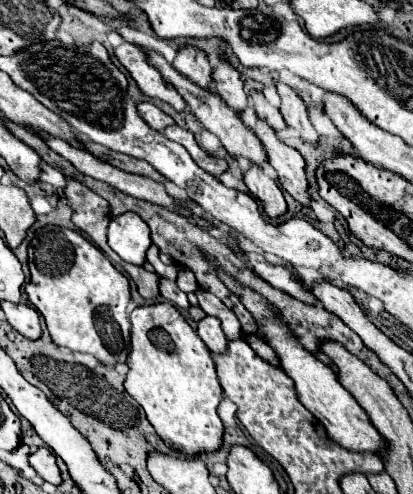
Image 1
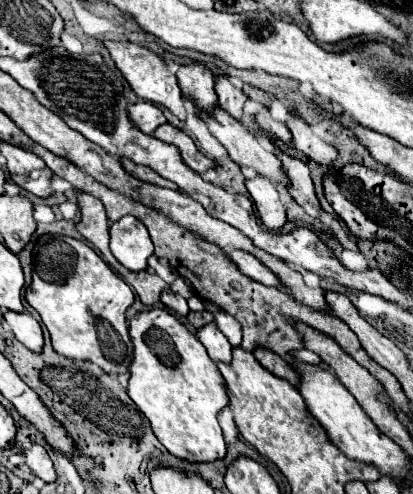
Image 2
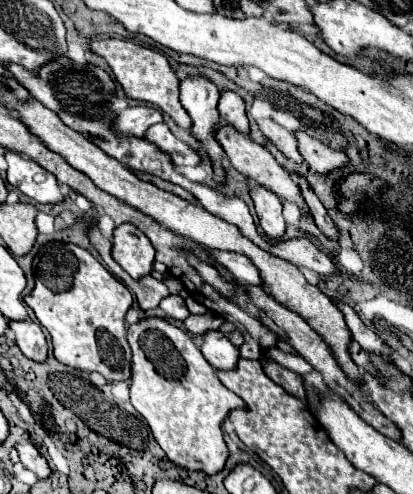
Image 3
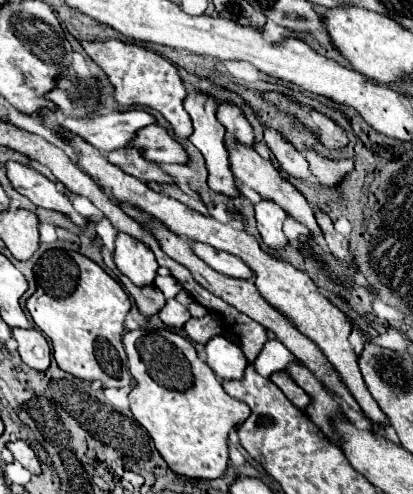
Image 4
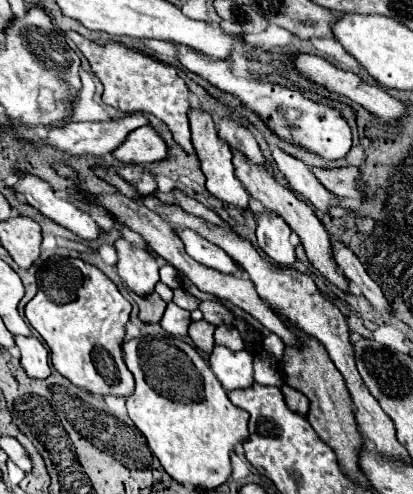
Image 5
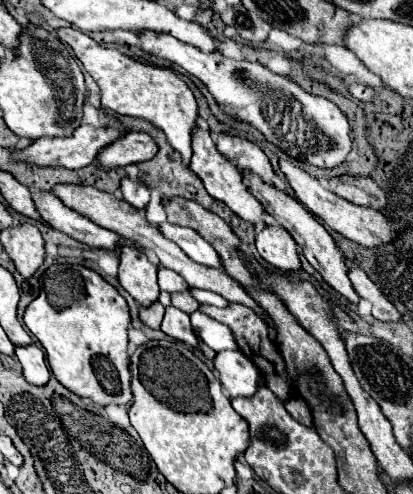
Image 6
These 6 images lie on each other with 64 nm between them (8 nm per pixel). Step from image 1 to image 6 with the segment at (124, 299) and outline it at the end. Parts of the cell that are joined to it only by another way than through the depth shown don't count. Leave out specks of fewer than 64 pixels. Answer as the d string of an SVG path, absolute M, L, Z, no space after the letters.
M52 266L42 276L42 292L32 300L24 312L24 324L40 340L46 350L52 374L70 392L80 398L90 398L96 406L130 406L130 354L128 354L128 326L130 312L126 300L118 294L114 286L102 280L96 272L82 266Z

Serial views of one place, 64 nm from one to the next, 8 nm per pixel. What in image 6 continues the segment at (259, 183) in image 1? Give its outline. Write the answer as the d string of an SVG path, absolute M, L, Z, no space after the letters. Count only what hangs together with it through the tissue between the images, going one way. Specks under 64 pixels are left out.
M268 224L268 228L260 228L256 234L256 248L260 256L280 272L300 272L300 256L298 246L288 236L288 232L276 224Z

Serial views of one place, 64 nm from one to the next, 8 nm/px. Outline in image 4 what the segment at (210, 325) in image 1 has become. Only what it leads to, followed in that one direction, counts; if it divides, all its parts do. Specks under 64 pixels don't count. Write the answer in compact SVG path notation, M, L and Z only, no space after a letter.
M214 336L206 344L206 358L208 366L220 380L242 380L248 360L238 344L230 342L224 336Z

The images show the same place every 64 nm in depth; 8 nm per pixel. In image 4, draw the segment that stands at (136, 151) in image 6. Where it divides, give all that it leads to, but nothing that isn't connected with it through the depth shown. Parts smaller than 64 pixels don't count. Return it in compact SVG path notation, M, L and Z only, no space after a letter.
M150 124L146 128L140 128L130 142L130 148L140 150L144 160L154 160L154 162L176 162L184 164L188 162L186 152L180 148L180 144L168 136L168 132L156 124Z

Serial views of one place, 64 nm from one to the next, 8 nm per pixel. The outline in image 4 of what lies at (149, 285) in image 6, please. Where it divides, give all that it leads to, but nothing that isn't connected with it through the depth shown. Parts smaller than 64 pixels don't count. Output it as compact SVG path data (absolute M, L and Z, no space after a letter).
M120 232L116 236L116 250L114 250L114 262L118 270L132 280L134 286L144 288L152 286L154 278L158 276L158 262L154 254L140 244L138 240L132 240L128 234Z

